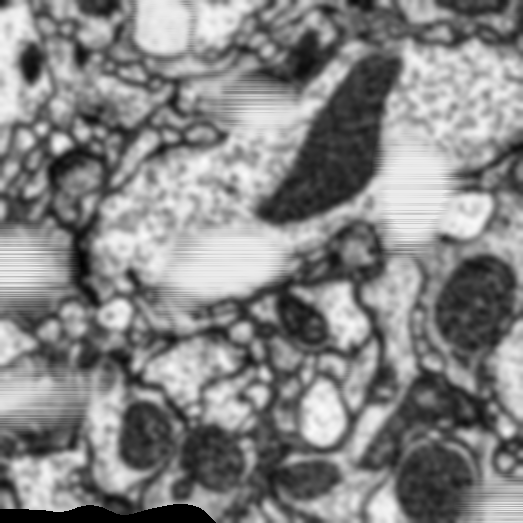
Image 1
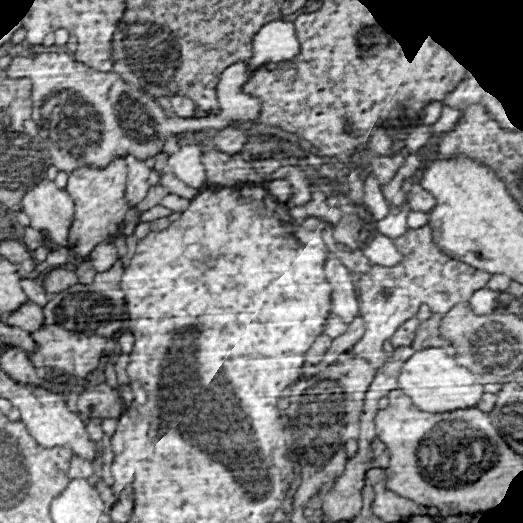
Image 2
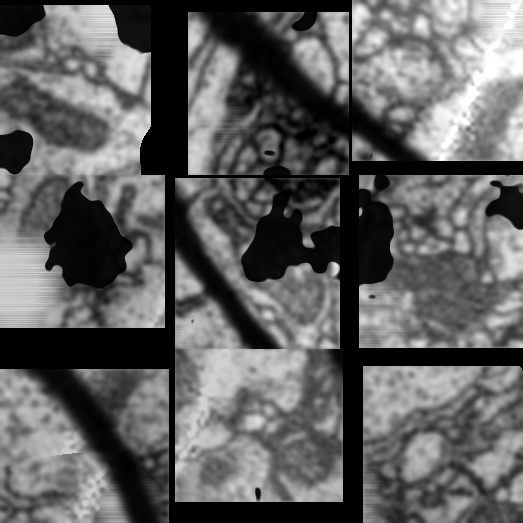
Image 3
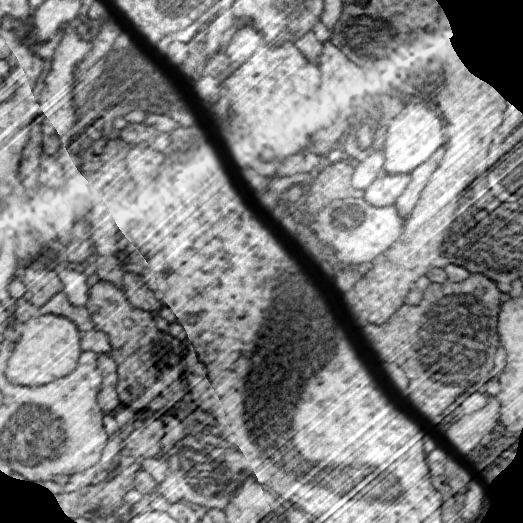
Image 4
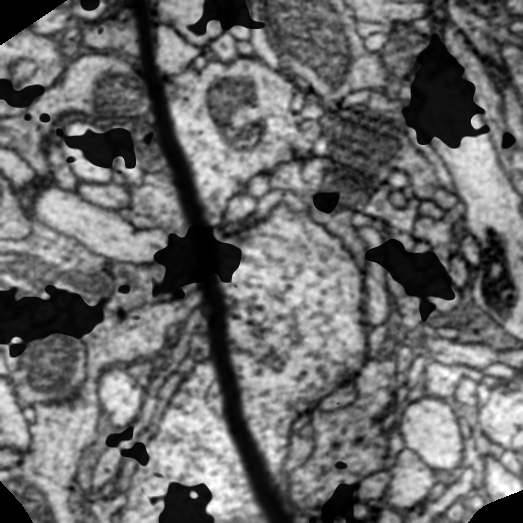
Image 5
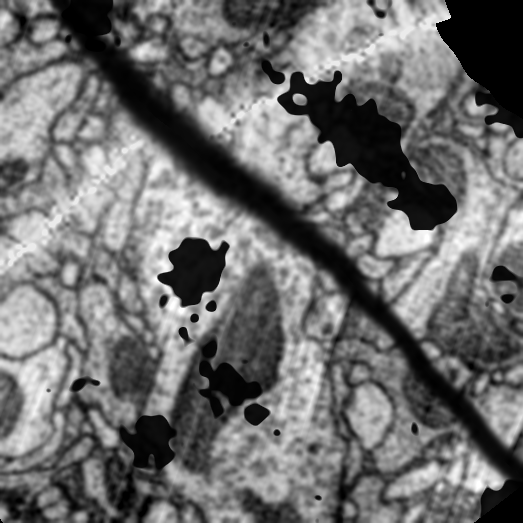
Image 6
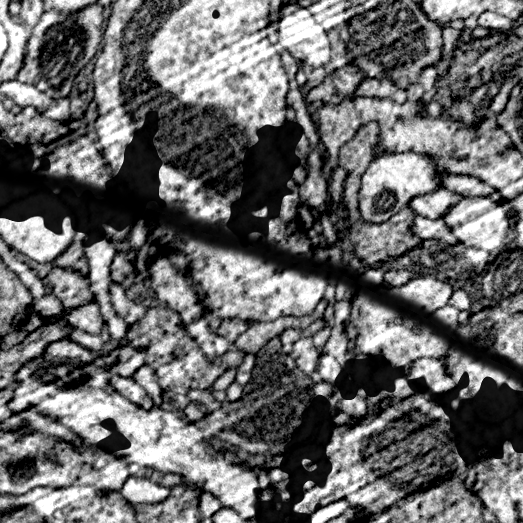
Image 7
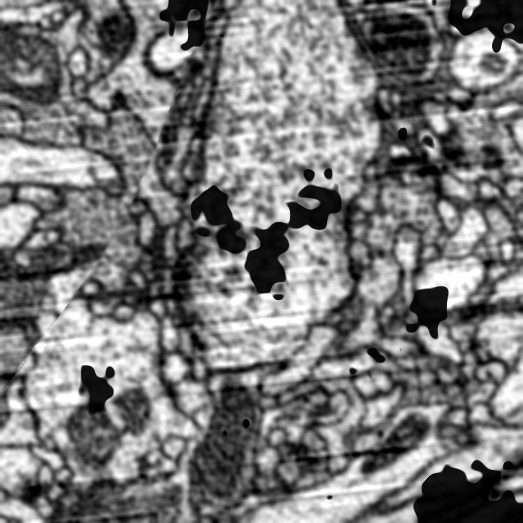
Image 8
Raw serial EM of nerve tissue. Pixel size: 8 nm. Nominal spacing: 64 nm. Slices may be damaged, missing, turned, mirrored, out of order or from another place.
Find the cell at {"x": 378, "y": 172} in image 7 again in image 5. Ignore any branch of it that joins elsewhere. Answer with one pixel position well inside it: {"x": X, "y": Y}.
{"x": 103, "y": 231}

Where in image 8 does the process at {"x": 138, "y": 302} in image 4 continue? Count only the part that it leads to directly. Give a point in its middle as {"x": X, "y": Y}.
{"x": 358, "y": 251}

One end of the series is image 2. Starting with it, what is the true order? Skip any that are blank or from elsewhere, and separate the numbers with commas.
2, 1, 6, 4, 7, 3, 5, 8

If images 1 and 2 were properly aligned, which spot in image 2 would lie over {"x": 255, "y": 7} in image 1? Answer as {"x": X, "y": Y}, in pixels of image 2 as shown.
{"x": 394, "y": 467}

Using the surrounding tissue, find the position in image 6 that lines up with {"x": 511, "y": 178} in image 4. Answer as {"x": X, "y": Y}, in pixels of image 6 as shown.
{"x": 506, "y": 285}

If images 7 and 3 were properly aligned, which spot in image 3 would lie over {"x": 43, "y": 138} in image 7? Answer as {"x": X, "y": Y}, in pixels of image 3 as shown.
{"x": 436, "y": 34}

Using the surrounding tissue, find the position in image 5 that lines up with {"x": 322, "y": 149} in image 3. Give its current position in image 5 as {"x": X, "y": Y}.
{"x": 400, "y": 320}

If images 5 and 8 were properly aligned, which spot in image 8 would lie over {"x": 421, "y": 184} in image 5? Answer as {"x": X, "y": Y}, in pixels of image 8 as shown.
{"x": 290, "y": 464}

